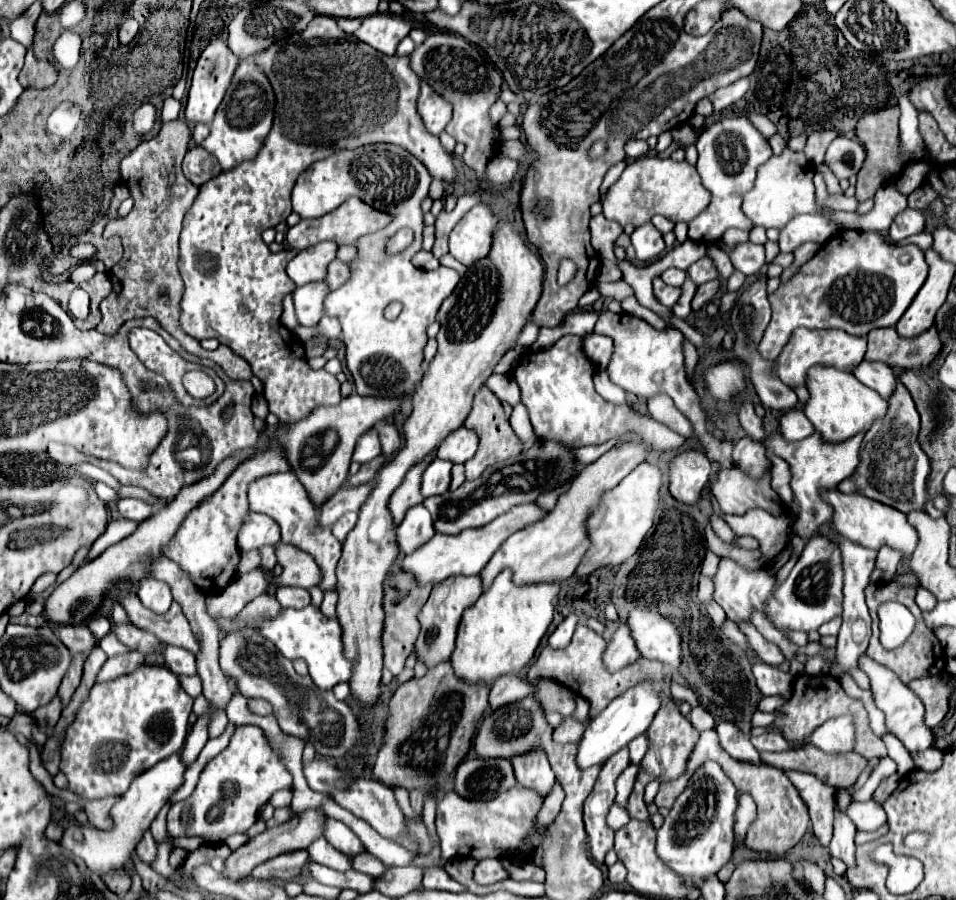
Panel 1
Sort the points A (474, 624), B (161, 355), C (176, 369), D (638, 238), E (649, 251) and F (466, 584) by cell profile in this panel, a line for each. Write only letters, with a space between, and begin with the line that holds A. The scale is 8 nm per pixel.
A
B C
D E
F

